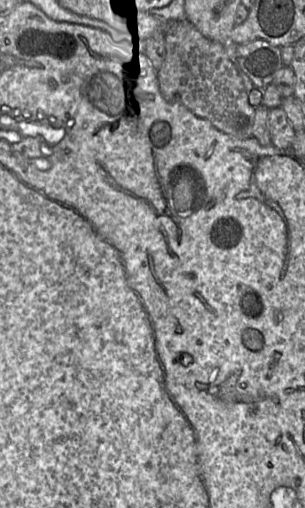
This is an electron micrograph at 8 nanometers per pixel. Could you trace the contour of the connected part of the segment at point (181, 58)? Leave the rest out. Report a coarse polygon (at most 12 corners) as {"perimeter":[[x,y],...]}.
{"perimeter":[[167,22],[163,96],[253,137],[256,108],[225,52]]}

